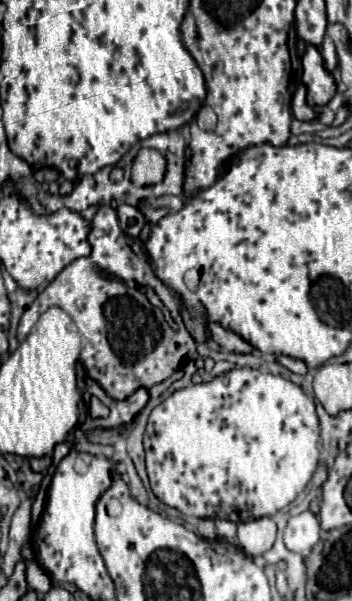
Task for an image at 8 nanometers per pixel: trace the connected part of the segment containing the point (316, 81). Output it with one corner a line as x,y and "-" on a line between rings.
314,46
306,48
306,54
302,58
302,68
304,68
302,80
308,88
308,94
306,94
308,104
310,106
326,104
334,96
336,84
334,84
332,74
324,68
318,48
314,48

